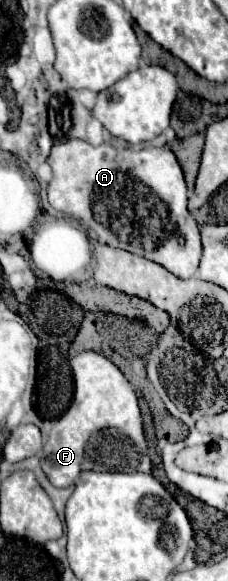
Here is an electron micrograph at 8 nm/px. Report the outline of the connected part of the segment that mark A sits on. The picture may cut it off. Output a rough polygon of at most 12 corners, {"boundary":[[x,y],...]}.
{"boundary":[[53,145],[47,197],[99,241],[197,275],[171,149]]}

